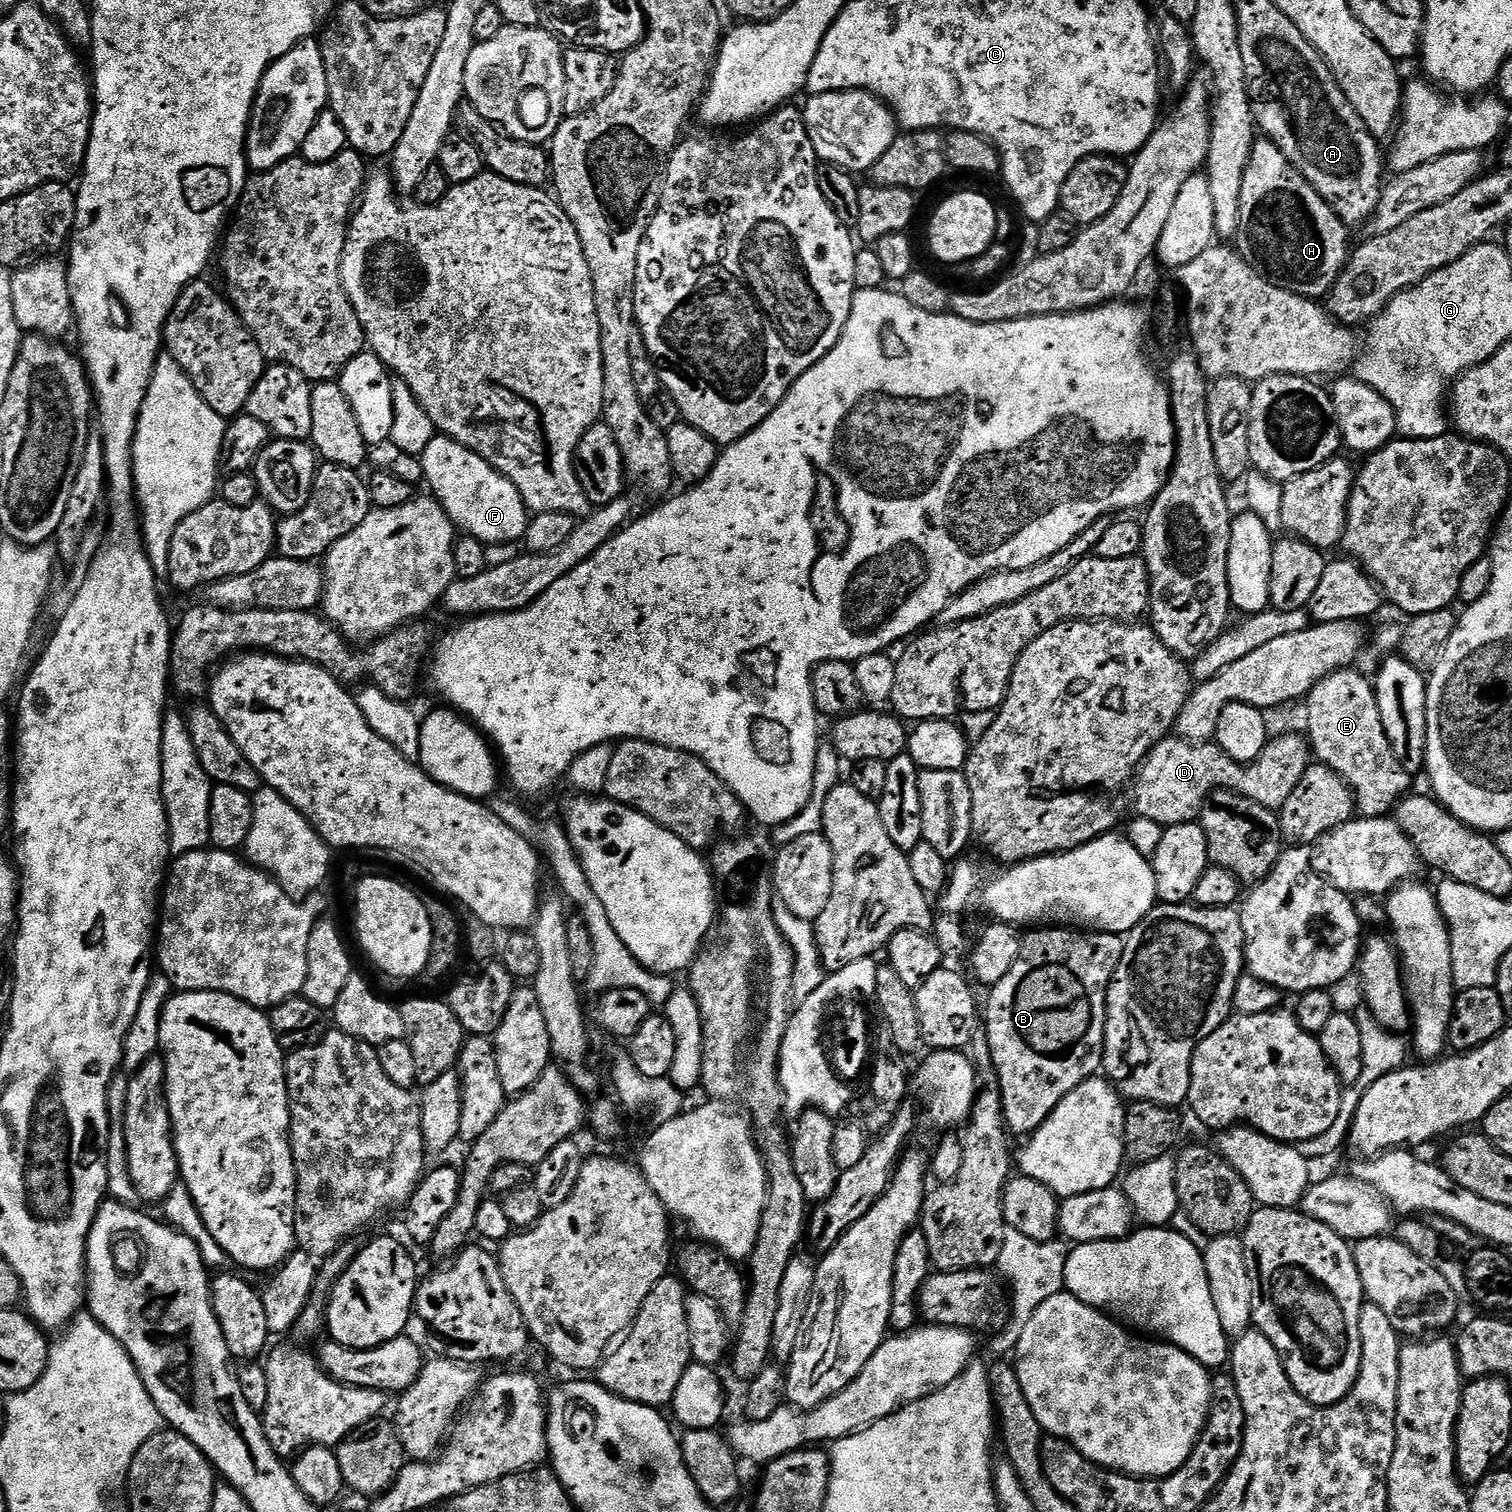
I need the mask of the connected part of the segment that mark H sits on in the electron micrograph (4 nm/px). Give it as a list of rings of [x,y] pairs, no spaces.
[[[1258,138],[1252,143],[1250,150],[1250,162],[1246,162],[1246,174],[1242,174],[1242,202],[1240,203],[1240,230],[1236,233],[1234,240],[1238,245],[1238,251],[1253,268],[1258,269],[1262,275],[1267,276],[1273,284],[1280,288],[1290,290],[1299,296],[1306,296],[1309,300],[1319,301],[1321,298],[1327,297],[1338,282],[1340,275],[1343,274],[1344,268],[1348,265],[1350,255],[1350,244],[1348,248],[1348,232],[1349,225],[1344,224],[1338,218],[1336,211],[1331,208],[1322,198],[1322,194],[1318,194],[1318,190],[1314,190],[1314,186],[1310,186],[1310,182],[1299,172],[1286,158],[1286,154],[1282,154],[1282,150],[1278,150],[1278,146],[1274,141],[1267,138]]]

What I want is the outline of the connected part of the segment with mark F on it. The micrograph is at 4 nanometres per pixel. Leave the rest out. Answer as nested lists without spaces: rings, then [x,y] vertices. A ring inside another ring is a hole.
[[[437,434],[430,446],[426,446],[424,455],[419,457],[418,464],[424,467],[427,491],[444,507],[461,533],[478,538],[485,546],[523,541],[530,509],[518,494],[514,482],[507,480],[477,452],[462,446],[457,440]]]

